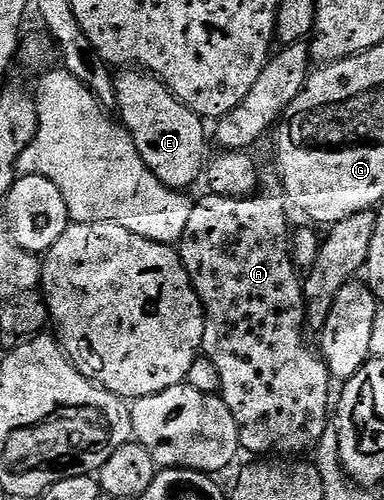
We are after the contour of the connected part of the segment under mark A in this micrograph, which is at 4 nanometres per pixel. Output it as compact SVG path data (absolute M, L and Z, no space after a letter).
M275 185L269 191L261 190L242 199L234 197L222 197L211 193L205 194L205 199L195 200L190 221L186 225L186 233L182 233L178 244L180 260L184 262L186 273L194 285L194 289L200 298L200 304L204 306L204 346L203 354L214 361L218 368L218 374L222 377L219 396L224 404L234 413L234 425L238 425L238 437L240 446L245 452L249 451L252 457L300 457L303 451L311 452L316 447L323 431L330 426L330 403L328 407L328 394L332 391L334 380L323 358L315 346L312 347L304 340L306 332L306 320L304 317L304 289L297 264L290 250L290 239L288 235L288 211L289 204L283 186Z

